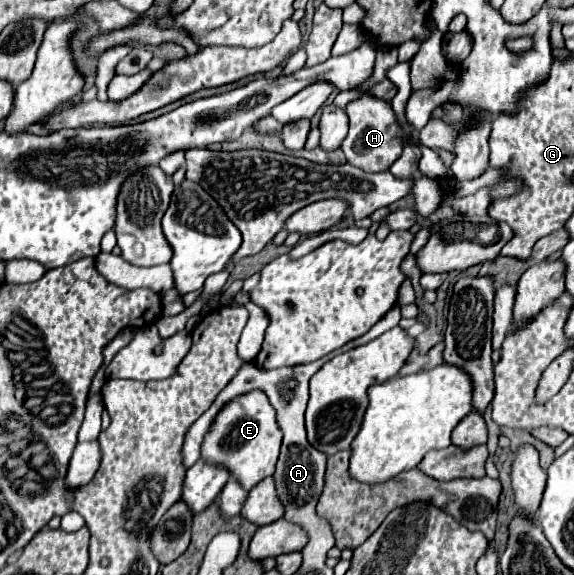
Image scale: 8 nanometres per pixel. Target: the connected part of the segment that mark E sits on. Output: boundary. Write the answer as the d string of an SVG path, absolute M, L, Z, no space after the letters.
M252 390L250 394L244 394L220 410L202 444L202 458L206 462L224 464L232 478L238 478L246 490L252 490L254 484L274 474L280 446L282 430L276 422L276 410L270 406L268 398L260 394L260 390Z

